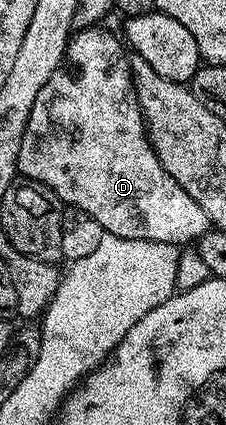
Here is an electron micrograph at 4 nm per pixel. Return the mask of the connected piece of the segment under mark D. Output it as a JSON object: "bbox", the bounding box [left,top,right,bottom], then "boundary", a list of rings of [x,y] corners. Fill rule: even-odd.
{"bbox":[16,27,210,247],"boundary":[[[84,27],[73,32],[66,50],[66,61],[68,65],[72,64],[76,68],[76,73],[58,71],[46,83],[46,87],[42,87],[42,91],[38,91],[38,99],[34,99],[34,107],[30,107],[30,117],[26,123],[26,129],[20,137],[18,163],[16,164],[19,176],[30,181],[40,181],[46,187],[50,187],[50,191],[54,191],[54,195],[58,195],[60,202],[65,206],[86,211],[86,215],[90,215],[90,219],[95,219],[104,232],[110,235],[118,235],[122,239],[150,239],[158,243],[170,243],[177,247],[187,246],[184,245],[187,241],[199,242],[200,238],[210,229],[206,211],[202,211],[202,207],[198,207],[198,203],[194,203],[194,199],[190,199],[190,195],[186,195],[186,191],[182,191],[176,186],[174,179],[162,167],[158,155],[153,151],[152,145],[148,141],[148,135],[144,131],[144,115],[140,112],[136,93],[132,89],[132,71],[128,68],[125,54],[120,54],[122,41],[119,36],[117,37],[112,33],[107,33],[104,27]]]}

